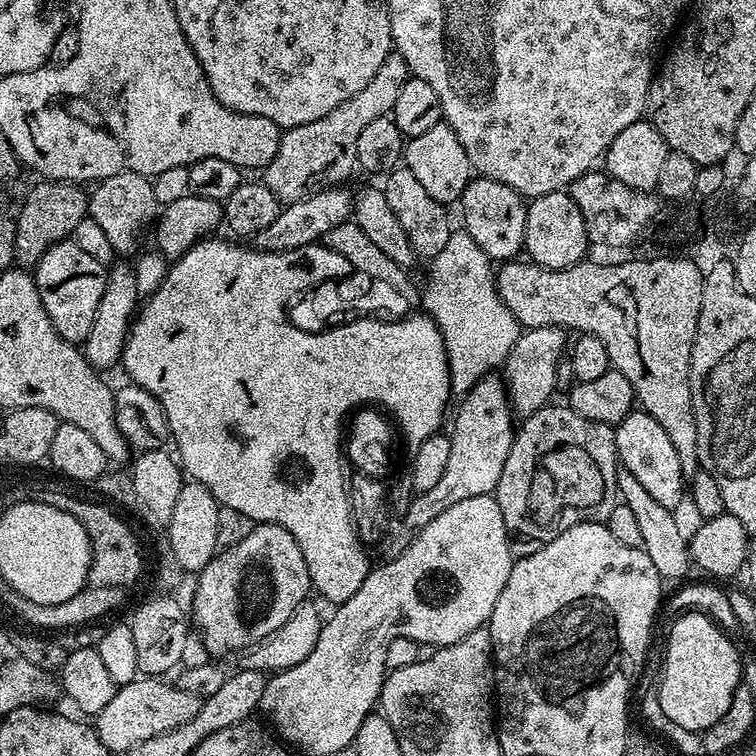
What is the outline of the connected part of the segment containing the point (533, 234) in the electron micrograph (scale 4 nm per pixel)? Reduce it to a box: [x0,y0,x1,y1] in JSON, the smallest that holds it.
[523,191,590,268]

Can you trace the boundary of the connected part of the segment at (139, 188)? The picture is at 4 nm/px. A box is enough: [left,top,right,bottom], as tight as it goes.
[89,171,160,254]

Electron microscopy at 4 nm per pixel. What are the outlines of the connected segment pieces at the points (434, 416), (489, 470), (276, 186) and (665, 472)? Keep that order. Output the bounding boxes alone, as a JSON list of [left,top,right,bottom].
[[122,238,452,606],[404,374,514,534],[262,51,410,202],[614,410,686,509]]

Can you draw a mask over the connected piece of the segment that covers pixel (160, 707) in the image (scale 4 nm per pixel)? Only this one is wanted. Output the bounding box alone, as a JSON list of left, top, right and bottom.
[94,678,202,754]

